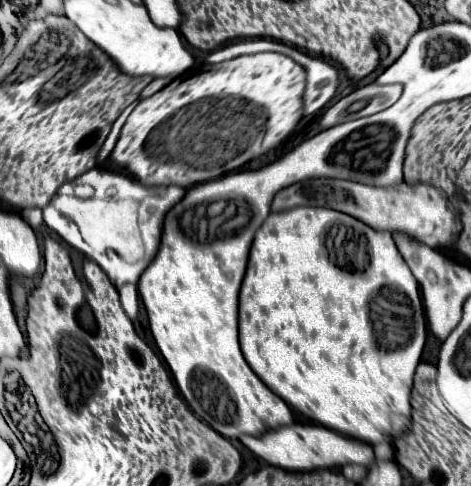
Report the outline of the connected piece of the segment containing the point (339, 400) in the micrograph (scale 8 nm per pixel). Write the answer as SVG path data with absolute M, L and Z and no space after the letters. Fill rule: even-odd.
M296 207L290 211L270 213L268 219L262 223L262 227L256 231L252 247L250 247L250 259L248 269L240 287L240 305L238 305L238 329L240 329L240 347L242 353L256 371L256 375L288 405L292 405L296 411L300 411L304 417L336 431L352 439L366 441L370 445L388 441L396 437L398 433L410 429L412 423L412 407L410 407L410 391L414 383L414 371L420 363L424 345L426 345L426 315L418 291L418 281L412 275L410 267L398 253L392 237L388 231L376 231L368 227L366 223L340 213L332 209L318 209L318 207ZM358 403L368 403L368 409L360 407Z

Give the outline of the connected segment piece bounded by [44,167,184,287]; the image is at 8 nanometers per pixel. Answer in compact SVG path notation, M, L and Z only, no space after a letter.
M96 167L58 189L44 207L44 221L68 245L94 259L116 287L122 287L124 283L136 283L144 267L154 259L160 241L160 219L164 219L164 211L168 211L180 195L184 195L184 189L176 185L144 187L122 171Z

